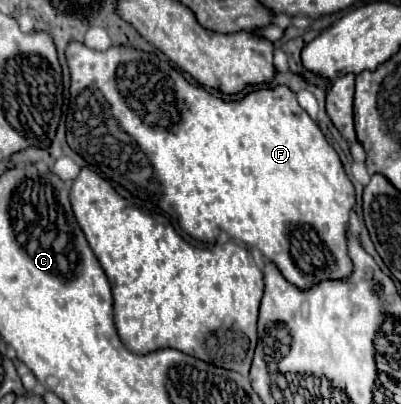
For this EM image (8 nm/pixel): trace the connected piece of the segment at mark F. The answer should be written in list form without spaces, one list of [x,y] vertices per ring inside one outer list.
[[[69,41],[67,49],[65,49],[65,57],[67,57],[69,71],[71,71],[71,87],[69,87],[71,105],[69,105],[67,121],[65,121],[67,123],[67,143],[93,169],[97,169],[107,179],[123,185],[135,197],[141,197],[143,201],[149,201],[149,203],[153,199],[153,205],[157,205],[161,211],[169,213],[169,209],[171,209],[171,215],[177,219],[181,229],[199,241],[215,243],[219,233],[227,231],[231,239],[243,241],[251,247],[257,247],[267,259],[271,259],[279,267],[279,271],[283,273],[283,277],[287,281],[291,281],[293,285],[297,285],[301,289],[307,289],[313,283],[319,283],[321,279],[327,279],[327,277],[343,279],[351,273],[353,267],[351,267],[351,261],[347,255],[345,231],[347,231],[349,211],[355,205],[355,189],[343,171],[339,155],[327,143],[327,139],[321,133],[321,129],[317,127],[317,123],[307,115],[307,111],[303,107],[299,107],[295,93],[287,85],[277,85],[273,89],[257,89],[253,93],[247,93],[239,101],[223,101],[221,97],[213,97],[205,87],[197,87],[197,85],[189,83],[175,67],[171,67],[169,61],[161,59],[161,55],[157,55],[157,53],[147,53],[147,51],[123,47],[123,45],[111,45],[107,51],[95,51],[95,49],[87,49],[79,41]]]

